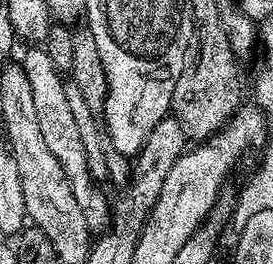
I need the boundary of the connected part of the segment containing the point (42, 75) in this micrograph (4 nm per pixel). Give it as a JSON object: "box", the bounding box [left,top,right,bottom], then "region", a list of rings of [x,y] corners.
{"box":[21,48,113,236],"region":[[[27,48],[21,65],[25,76],[29,76],[29,84],[33,87],[33,100],[49,152],[53,152],[53,156],[61,160],[61,168],[65,168],[65,176],[69,176],[73,196],[77,196],[77,204],[85,215],[92,235],[98,236],[112,225],[113,206],[109,198],[107,202],[106,196],[95,187],[97,182],[91,173],[90,164],[87,163],[85,144],[81,142],[81,131],[77,128],[73,111],[69,109],[69,99],[65,97],[64,75],[55,67],[53,60],[49,60],[49,56],[42,48]]]}

